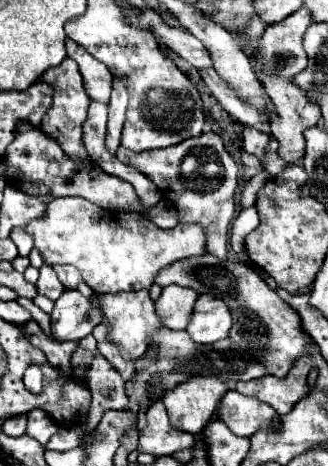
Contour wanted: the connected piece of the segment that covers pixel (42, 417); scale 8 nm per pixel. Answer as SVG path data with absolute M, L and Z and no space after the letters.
M33 409L27 413L29 423L27 423L27 435L31 435L33 439L37 439L41 445L45 445L49 441L51 435L57 433L57 423L51 415L47 415L45 411Z

